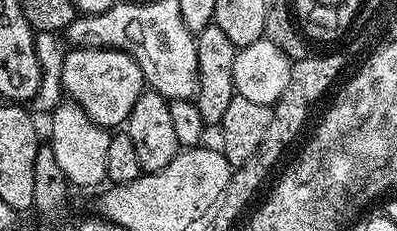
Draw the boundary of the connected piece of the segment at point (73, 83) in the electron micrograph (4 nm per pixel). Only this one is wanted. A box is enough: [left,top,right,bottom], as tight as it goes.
[63,47,146,128]

